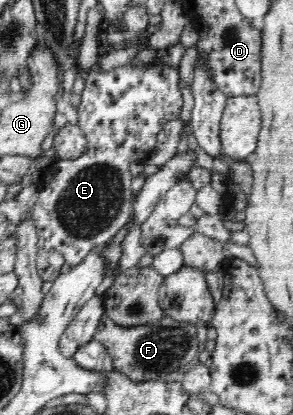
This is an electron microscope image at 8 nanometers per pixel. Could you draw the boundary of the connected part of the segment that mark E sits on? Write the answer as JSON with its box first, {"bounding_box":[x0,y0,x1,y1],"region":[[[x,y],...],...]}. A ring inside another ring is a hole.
{"bounding_box":[32,64,184,282],"region":[[[126,64],[110,72],[103,72],[95,65],[84,78],[86,84],[77,107],[77,125],[87,138],[87,150],[78,158],[54,161],[40,171],[38,180],[40,189],[33,206],[32,219],[37,231],[36,268],[43,282],[54,281],[59,274],[78,266],[92,249],[107,244],[126,226],[132,210],[130,164],[146,162],[156,146],[158,132],[164,128],[164,124],[180,116],[184,104],[179,70],[169,65],[134,67]]]}

